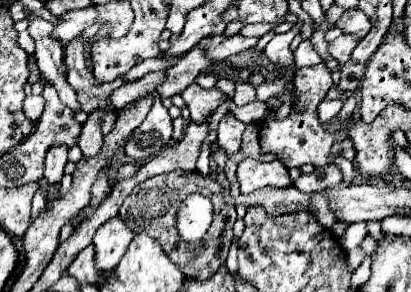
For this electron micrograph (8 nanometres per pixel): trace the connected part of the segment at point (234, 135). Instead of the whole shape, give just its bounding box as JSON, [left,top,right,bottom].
[217,114,245,156]

